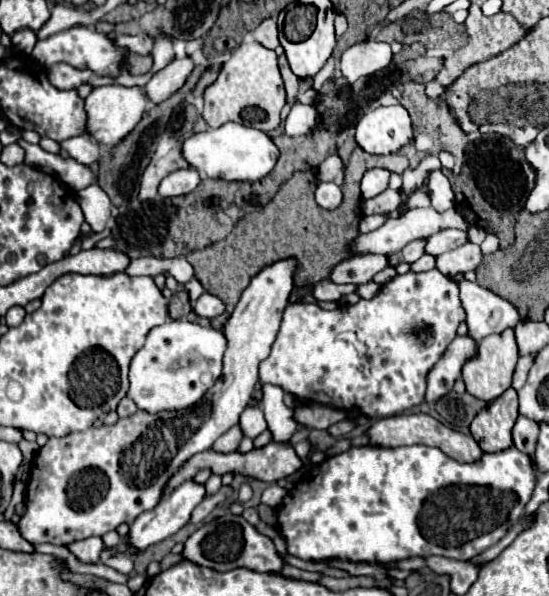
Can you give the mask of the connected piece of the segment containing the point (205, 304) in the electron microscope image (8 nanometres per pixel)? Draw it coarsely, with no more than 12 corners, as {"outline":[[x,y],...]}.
{"outline":[[204,292],[194,304],[194,312],[216,318],[224,312],[218,296]]}

